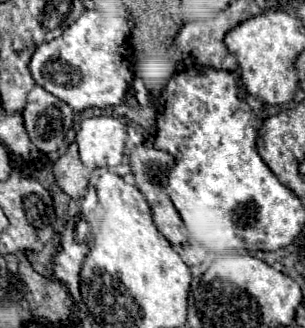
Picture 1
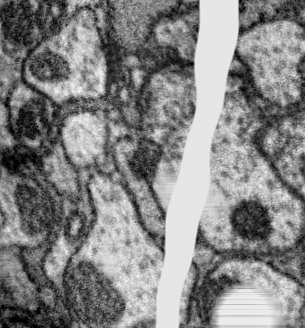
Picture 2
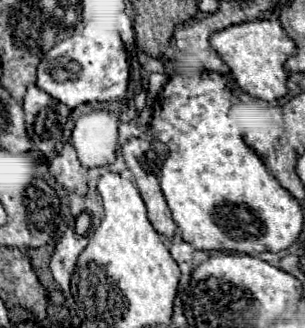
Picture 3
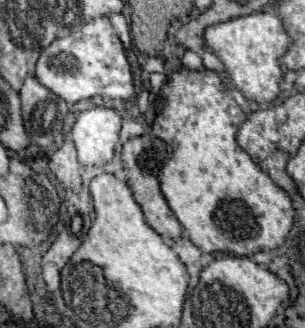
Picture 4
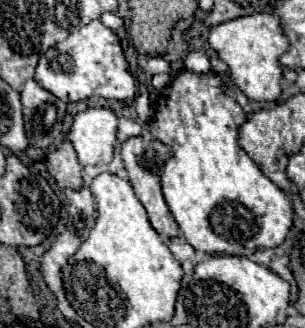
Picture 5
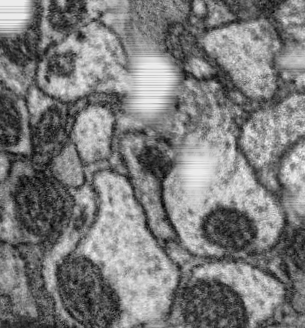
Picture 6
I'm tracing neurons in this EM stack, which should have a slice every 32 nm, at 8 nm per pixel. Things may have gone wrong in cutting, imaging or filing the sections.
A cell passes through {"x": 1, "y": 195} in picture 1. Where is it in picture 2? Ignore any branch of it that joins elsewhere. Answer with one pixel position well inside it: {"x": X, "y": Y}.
{"x": 29, "y": 212}

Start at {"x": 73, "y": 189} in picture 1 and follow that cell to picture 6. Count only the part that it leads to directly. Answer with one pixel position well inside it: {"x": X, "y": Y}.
{"x": 67, "y": 167}

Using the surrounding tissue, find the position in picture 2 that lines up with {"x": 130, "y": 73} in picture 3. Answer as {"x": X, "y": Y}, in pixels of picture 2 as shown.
{"x": 110, "y": 70}

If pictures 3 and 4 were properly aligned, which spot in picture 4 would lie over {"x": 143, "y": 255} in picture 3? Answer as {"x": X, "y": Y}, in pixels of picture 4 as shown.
{"x": 146, "y": 258}

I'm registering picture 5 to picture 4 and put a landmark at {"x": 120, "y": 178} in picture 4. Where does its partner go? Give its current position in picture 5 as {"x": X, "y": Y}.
{"x": 124, "y": 178}

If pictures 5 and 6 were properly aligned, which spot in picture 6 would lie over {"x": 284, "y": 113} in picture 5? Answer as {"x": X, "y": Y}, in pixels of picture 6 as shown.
{"x": 282, "y": 112}

